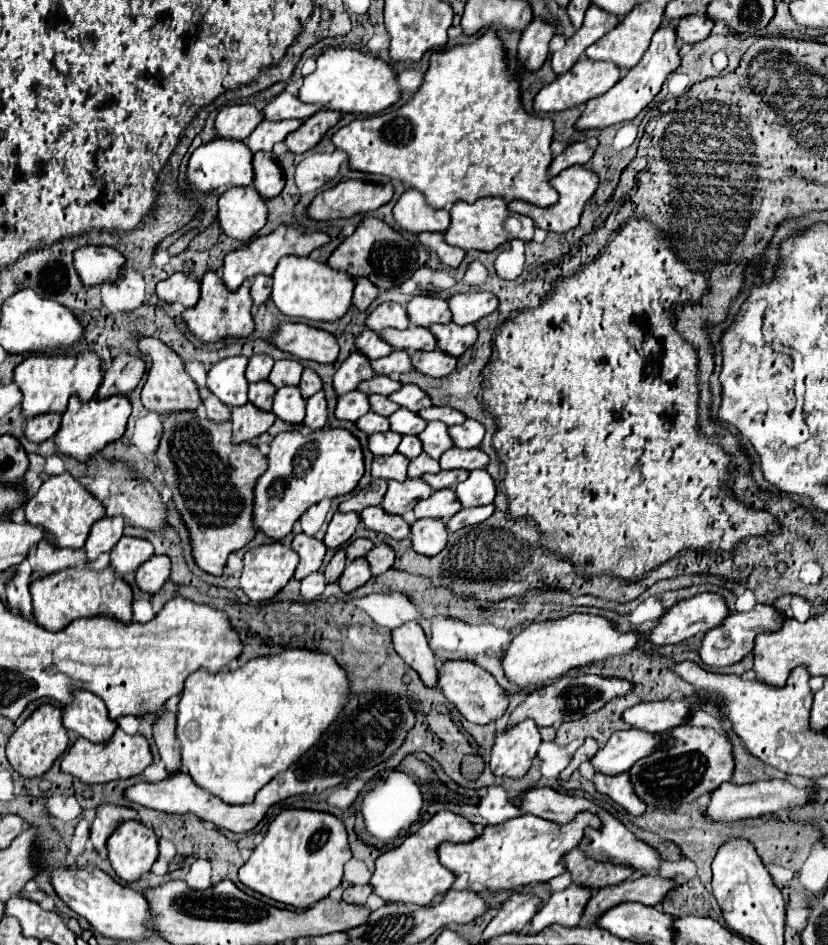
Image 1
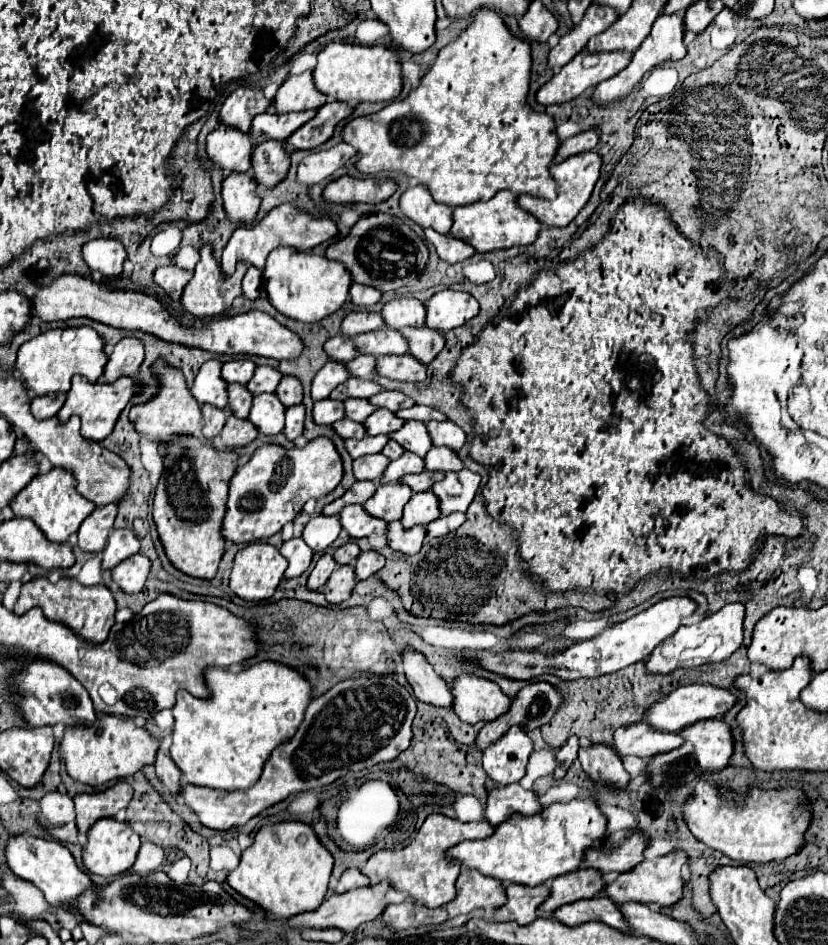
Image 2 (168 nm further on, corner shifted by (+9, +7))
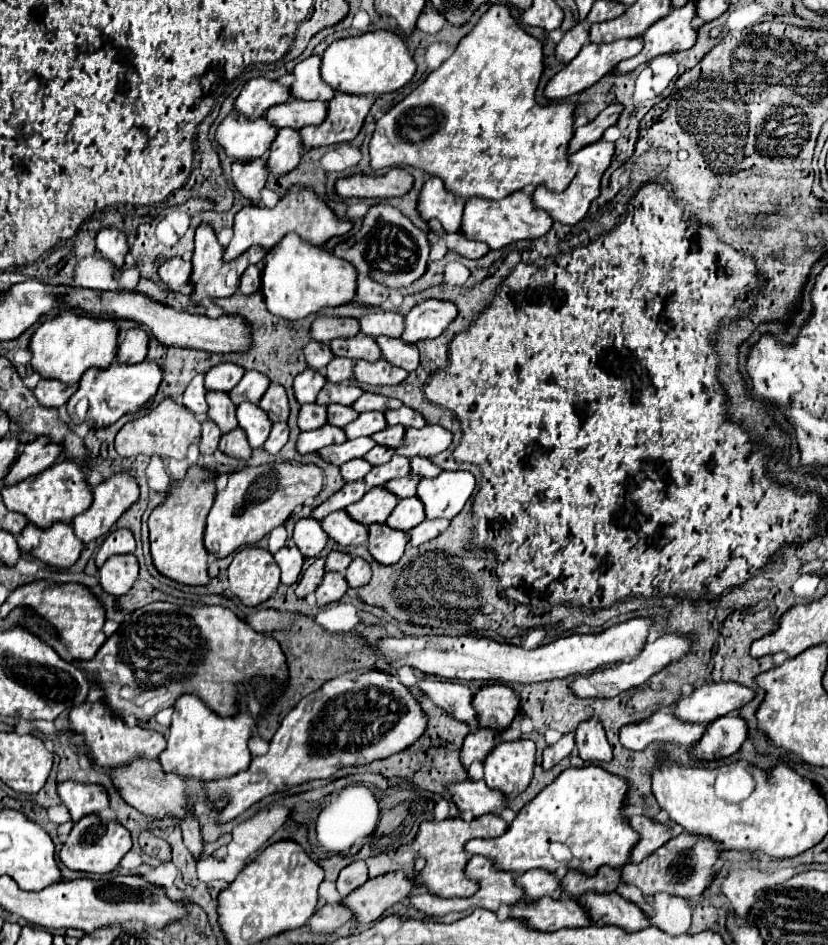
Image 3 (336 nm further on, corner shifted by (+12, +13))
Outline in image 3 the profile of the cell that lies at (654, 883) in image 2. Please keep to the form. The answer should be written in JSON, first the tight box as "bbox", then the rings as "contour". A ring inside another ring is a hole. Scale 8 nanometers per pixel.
{"bbox":[622,833,720,897],"contour":[[[682,833],[668,843],[664,843],[660,849],[656,849],[652,855],[648,855],[642,863],[626,863],[622,867],[622,883],[634,885],[640,891],[650,891],[644,893],[656,895],[656,893],[670,893],[676,897],[698,897],[706,887],[708,887],[708,877],[714,873],[714,863],[718,861],[720,851],[718,843],[714,843],[708,837],[698,837],[692,833]]]}

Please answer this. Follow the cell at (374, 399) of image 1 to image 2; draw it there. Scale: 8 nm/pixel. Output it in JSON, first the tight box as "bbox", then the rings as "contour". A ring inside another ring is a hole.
{"bbox":[343,399,375,423],"contour":[[[347,399],[343,405],[345,405],[345,417],[355,423],[363,423],[375,411],[375,407],[371,407],[367,399]]]}

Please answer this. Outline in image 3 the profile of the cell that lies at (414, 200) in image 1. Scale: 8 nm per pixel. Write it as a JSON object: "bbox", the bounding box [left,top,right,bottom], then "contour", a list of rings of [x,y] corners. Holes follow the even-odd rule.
{"bbox":[418,177,464,233],"contour":[[[430,177],[424,183],[424,189],[420,189],[420,201],[418,201],[420,217],[424,217],[424,221],[430,221],[432,217],[438,219],[446,233],[454,233],[460,229],[462,209],[464,201],[448,193],[438,177]]]}

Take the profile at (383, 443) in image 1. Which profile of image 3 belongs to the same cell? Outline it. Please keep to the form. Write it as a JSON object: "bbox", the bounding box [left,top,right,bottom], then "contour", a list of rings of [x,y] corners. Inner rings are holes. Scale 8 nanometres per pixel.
{"bbox":[320,437,376,465],"contour":[[[358,437],[358,439],[350,439],[350,441],[344,441],[340,445],[328,445],[324,449],[320,449],[320,455],[334,463],[334,465],[342,465],[350,459],[356,459],[356,457],[364,457],[376,443],[372,441],[372,437]]]}

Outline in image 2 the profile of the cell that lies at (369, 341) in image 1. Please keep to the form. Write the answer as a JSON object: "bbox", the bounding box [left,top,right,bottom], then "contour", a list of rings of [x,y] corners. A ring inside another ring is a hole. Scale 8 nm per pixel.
{"bbox":[323,335,355,365],"contour":[[[337,335],[329,341],[325,341],[323,351],[327,353],[327,357],[331,361],[337,361],[337,363],[343,363],[343,365],[355,357],[355,347],[351,347],[351,339],[347,339],[343,335]]]}

